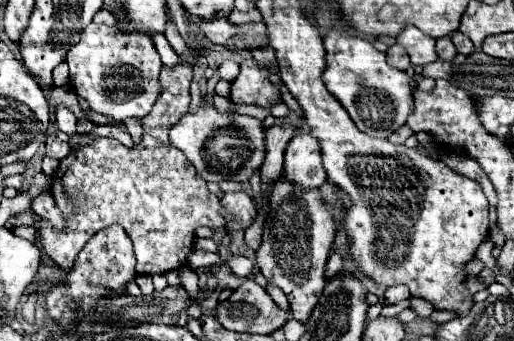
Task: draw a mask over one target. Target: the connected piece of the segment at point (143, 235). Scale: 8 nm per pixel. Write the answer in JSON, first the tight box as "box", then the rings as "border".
{"box":[40,61,224,275],"border":[[[180,61],[174,67],[162,67],[160,71],[160,99],[156,99],[152,111],[140,119],[142,123],[142,139],[140,143],[134,143],[134,147],[124,147],[120,143],[114,143],[114,139],[98,137],[92,143],[86,145],[74,145],[70,147],[70,153],[60,159],[60,165],[52,177],[52,197],[56,207],[62,211],[64,217],[64,229],[54,229],[50,221],[40,221],[40,243],[44,251],[64,269],[64,273],[70,273],[74,267],[74,259],[80,253],[80,249],[86,245],[86,241],[98,233],[100,229],[110,227],[112,223],[118,223],[124,227],[128,237],[134,243],[136,253],[136,275],[154,275],[154,273],[168,273],[174,269],[180,269],[188,263],[190,253],[194,251],[196,241],[196,229],[206,225],[212,229],[224,227],[222,207],[220,199],[212,195],[206,187],[206,181],[202,181],[196,175],[196,169],[192,163],[184,157],[182,151],[172,147],[168,139],[170,127],[180,119],[180,115],[190,105],[190,81],[192,81],[192,63]]]}

